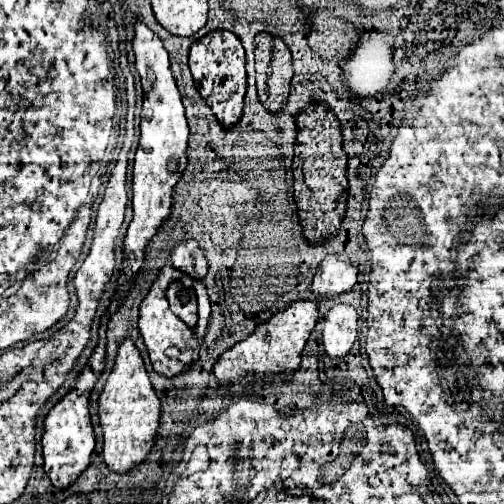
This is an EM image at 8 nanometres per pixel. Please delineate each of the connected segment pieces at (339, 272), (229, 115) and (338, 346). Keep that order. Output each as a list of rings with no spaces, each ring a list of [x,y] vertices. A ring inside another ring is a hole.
[[[340,252],[328,254],[328,258],[318,266],[318,272],[312,280],[312,292],[316,296],[332,298],[340,292],[350,290],[356,284],[358,264],[344,260]]]
[[[214,30],[194,40],[190,46],[190,70],[194,76],[196,90],[212,108],[214,116],[222,122],[222,126],[236,124],[242,114],[242,100],[246,92],[244,48],[242,42],[236,40],[236,34],[230,34],[228,30]]]
[[[334,304],[322,328],[322,344],[328,356],[342,358],[356,340],[358,314],[350,304]]]

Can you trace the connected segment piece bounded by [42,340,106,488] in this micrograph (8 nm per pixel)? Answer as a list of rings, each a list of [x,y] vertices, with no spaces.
[[[100,340],[92,352],[88,364],[78,372],[74,390],[70,390],[64,398],[60,398],[52,406],[48,416],[44,418],[44,434],[42,434],[44,470],[56,488],[66,488],[90,464],[90,454],[92,454],[96,442],[94,442],[94,430],[92,430],[90,412],[88,412],[88,396],[104,368],[104,354],[106,354],[104,348],[106,348],[106,340]]]

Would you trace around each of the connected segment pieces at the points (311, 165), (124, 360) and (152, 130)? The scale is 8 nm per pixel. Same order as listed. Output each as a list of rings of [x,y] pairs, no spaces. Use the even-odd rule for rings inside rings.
[[[310,102],[296,116],[296,146],[294,146],[294,200],[300,212],[304,238],[308,242],[322,242],[328,234],[336,234],[346,210],[348,156],[342,146],[342,124],[336,114],[322,102]]]
[[[124,338],[118,346],[114,368],[98,398],[98,416],[104,432],[102,456],[110,470],[128,472],[134,464],[146,460],[158,430],[160,400],[150,384],[144,360],[130,338]]]
[[[140,16],[134,18],[134,40],[132,48],[136,54],[136,70],[144,88],[144,108],[140,122],[140,144],[134,160],[134,218],[130,222],[125,238],[124,249],[130,254],[130,264],[138,264],[144,256],[148,240],[156,234],[160,224],[168,218],[172,206],[172,188],[180,180],[182,170],[186,168],[188,156],[188,124],[184,116],[184,106],[180,92],[172,78],[170,58],[162,40],[142,22]],[[129,249],[129,250],[128,250]]]

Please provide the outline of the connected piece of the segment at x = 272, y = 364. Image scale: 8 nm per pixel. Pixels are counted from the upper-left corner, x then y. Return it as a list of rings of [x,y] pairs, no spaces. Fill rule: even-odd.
[[[292,302],[288,310],[276,312],[268,322],[260,322],[256,330],[236,346],[228,348],[214,364],[214,376],[218,382],[236,380],[236,372],[250,372],[262,380],[262,376],[272,376],[276,372],[294,372],[300,366],[300,352],[318,322],[318,302]]]

